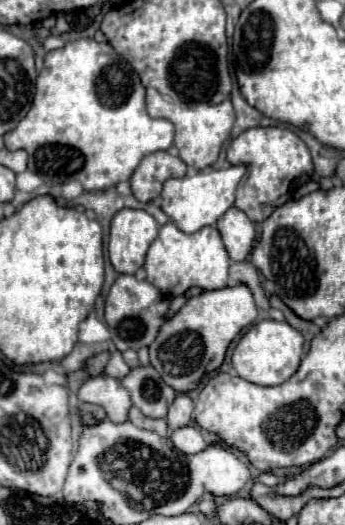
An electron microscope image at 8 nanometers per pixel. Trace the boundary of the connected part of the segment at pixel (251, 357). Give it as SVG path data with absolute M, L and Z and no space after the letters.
M273 319L255 323L237 343L233 351L233 367L239 377L255 385L281 385L285 383L299 367L303 355L303 335L293 329L289 323L279 323Z

